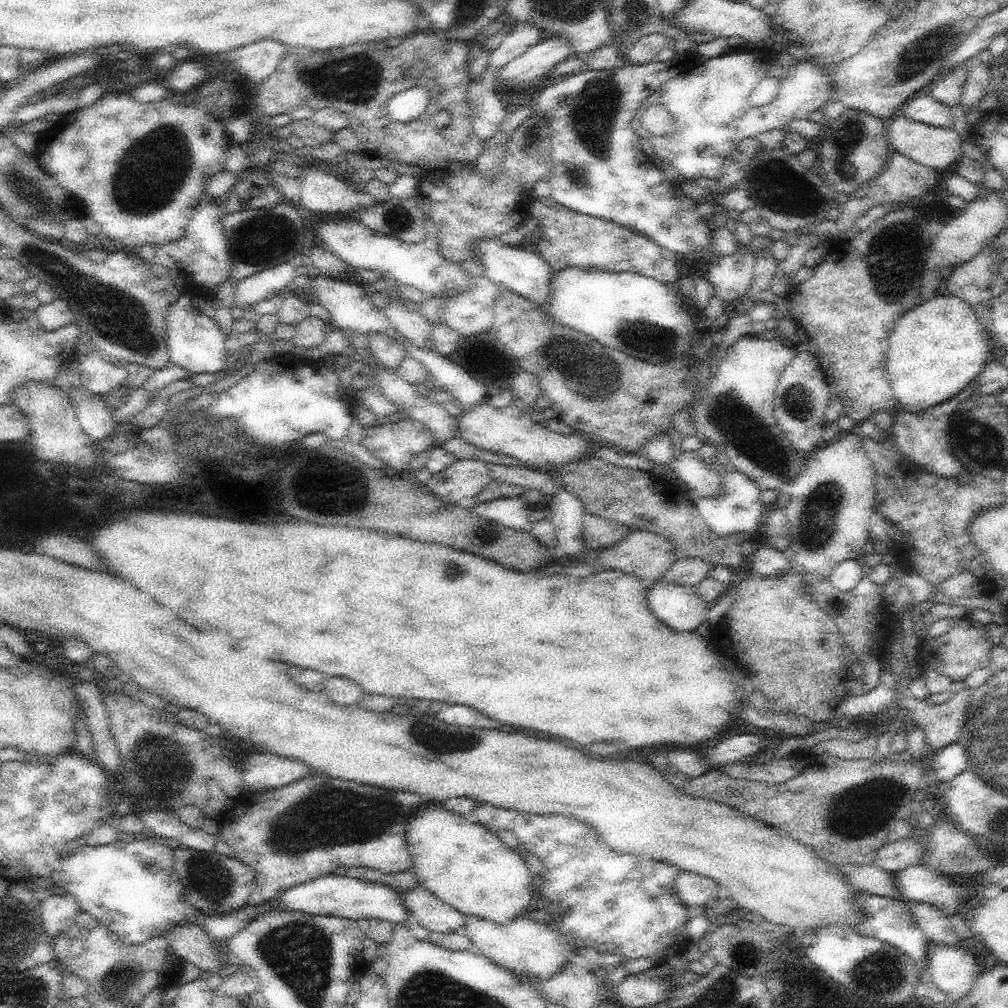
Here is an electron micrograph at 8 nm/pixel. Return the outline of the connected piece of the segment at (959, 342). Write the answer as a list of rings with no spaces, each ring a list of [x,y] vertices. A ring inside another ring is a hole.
[[[935,294],[931,300],[921,302],[917,308],[903,314],[891,330],[889,352],[885,362],[885,372],[899,402],[899,408],[913,414],[921,414],[961,394],[961,390],[973,384],[973,380],[977,380],[977,376],[981,376],[987,366],[987,358],[991,356],[991,350],[987,350],[987,338],[989,336],[985,334],[985,328],[975,316],[973,308],[965,300],[955,296]]]

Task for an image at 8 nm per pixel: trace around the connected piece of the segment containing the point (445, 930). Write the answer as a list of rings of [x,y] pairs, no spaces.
[[[429,806],[411,816],[405,840],[411,854],[409,870],[413,870],[419,886],[401,896],[409,916],[415,916],[431,934],[451,934],[465,928],[467,916],[505,926],[531,910],[529,902],[537,878],[527,870],[525,858],[493,836],[489,828],[469,824],[443,806]]]

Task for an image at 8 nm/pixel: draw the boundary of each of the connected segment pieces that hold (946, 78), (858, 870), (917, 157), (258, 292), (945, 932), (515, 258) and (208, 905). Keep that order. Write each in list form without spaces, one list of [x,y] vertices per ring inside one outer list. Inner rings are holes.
[[[959,64],[953,70],[949,70],[943,76],[939,76],[929,86],[929,90],[925,90],[925,94],[929,94],[933,100],[953,108],[953,106],[957,106],[961,102],[965,82],[967,82],[967,66]]]
[[[845,864],[839,868],[847,882],[861,894],[873,894],[873,896],[881,896],[881,898],[893,898],[893,900],[901,900],[897,882],[895,882],[895,874],[887,872],[883,868],[879,868],[877,864],[869,864],[869,866],[853,866],[853,864]]]
[[[895,114],[891,116],[889,122],[889,130],[887,130],[887,140],[889,140],[889,148],[891,152],[901,152],[903,156],[919,162],[921,166],[933,168],[935,172],[947,172],[947,170],[955,170],[955,164],[961,160],[961,142],[963,138],[953,130],[953,128],[935,128],[935,126],[927,126],[915,120],[909,120],[903,114]]]
[[[279,264],[275,268],[267,268],[259,274],[253,274],[249,278],[241,280],[237,284],[235,300],[233,300],[235,314],[239,312],[239,308],[235,308],[235,302],[243,308],[257,306],[259,302],[265,302],[265,300],[271,300],[271,298],[279,296],[285,288],[291,286],[291,282],[295,278],[297,278],[297,272],[295,272],[293,266]]]
[[[907,902],[907,908],[911,910],[915,924],[929,940],[929,944],[933,942],[937,946],[955,946],[959,942],[955,930],[951,928],[949,916],[939,908],[925,902]]]
[[[483,240],[477,246],[477,254],[473,258],[479,258],[483,264],[483,272],[487,274],[489,280],[495,284],[503,284],[507,290],[535,302],[541,308],[549,306],[551,298],[551,284],[553,284],[553,270],[551,266],[541,258],[539,252],[527,252],[523,246],[513,248],[513,246],[503,246],[497,240]]]
[[[177,848],[173,852],[173,870],[179,876],[179,882],[189,896],[189,906],[195,906],[207,916],[233,914],[247,906],[247,898],[255,888],[255,870],[237,860],[235,856],[227,858],[215,852],[197,852],[191,848]]]

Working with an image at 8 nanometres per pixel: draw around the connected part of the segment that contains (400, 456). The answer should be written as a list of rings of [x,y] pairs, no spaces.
[[[403,418],[397,424],[379,422],[365,428],[363,448],[385,464],[381,470],[391,470],[393,474],[409,470],[409,462],[431,446],[435,446],[433,432],[411,418]]]

